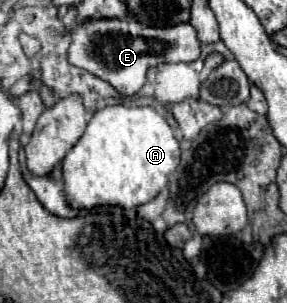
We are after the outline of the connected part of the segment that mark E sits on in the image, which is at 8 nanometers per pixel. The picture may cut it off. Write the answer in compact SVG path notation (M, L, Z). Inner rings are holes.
M89 20L71 32L73 42L69 46L69 62L89 70L91 74L107 80L123 96L133 96L145 84L145 74L151 66L161 62L193 62L201 54L201 42L197 30L191 24L177 24L171 28L149 28L135 20Z

